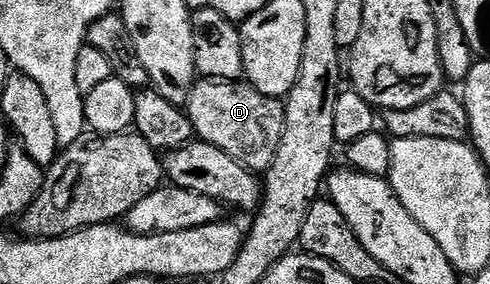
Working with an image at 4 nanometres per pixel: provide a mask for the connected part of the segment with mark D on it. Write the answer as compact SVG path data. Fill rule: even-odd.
M214 78L196 81L189 96L185 113L190 118L198 141L208 142L228 153L252 172L265 172L281 148L281 138L285 132L284 103L270 98L246 80L238 82L217 82Z

